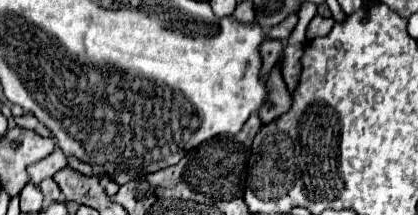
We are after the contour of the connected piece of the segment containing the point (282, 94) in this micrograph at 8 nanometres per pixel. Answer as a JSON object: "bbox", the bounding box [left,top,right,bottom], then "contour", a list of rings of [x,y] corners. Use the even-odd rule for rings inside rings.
{"bbox":[259,63,293,125],"contour":[[[279,63],[271,71],[271,87],[275,87],[275,95],[271,95],[271,103],[267,103],[267,107],[263,107],[263,111],[259,111],[259,119],[263,125],[275,121],[277,117],[281,117],[283,113],[287,113],[291,109],[293,99],[291,99],[291,93],[287,91],[283,77],[281,77]]]}

